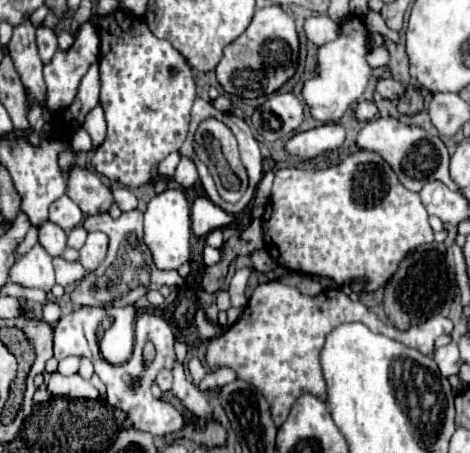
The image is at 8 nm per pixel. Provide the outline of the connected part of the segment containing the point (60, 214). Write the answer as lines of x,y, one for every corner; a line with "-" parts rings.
63,195
61,199
57,199
51,209
49,209
49,221
53,221
55,225
59,225
65,231
71,231
73,227
77,227
83,219
83,213
79,209
79,205
69,199
67,195

